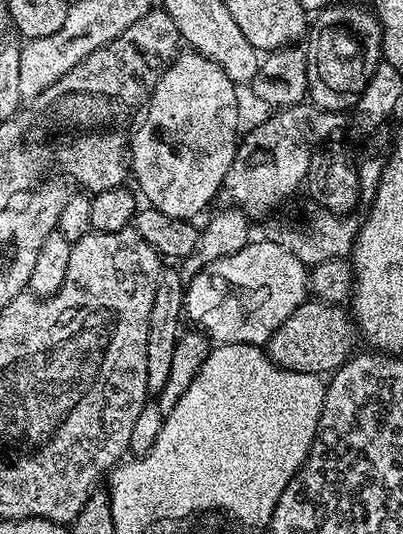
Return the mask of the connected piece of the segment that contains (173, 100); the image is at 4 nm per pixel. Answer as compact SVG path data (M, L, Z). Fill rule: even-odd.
M195 50L181 51L176 59L165 68L163 74L160 76L160 80L156 83L156 89L146 101L146 111L143 113L143 116L145 115L144 121L142 121L142 116L138 127L133 131L130 141L130 172L134 180L136 176L137 185L135 184L135 187L138 189L139 195L143 197L143 199L145 196L145 198L148 199L145 201L147 201L151 207L156 208L162 214L170 214L170 218L192 220L215 198L216 192L218 196L218 193L224 187L224 179L230 170L230 162L234 162L234 154L238 147L238 132L236 136L236 127L240 124L240 104L236 101L236 92L238 92L238 86L228 77L226 70L222 70L222 66L218 66L218 62L206 58L202 53Z

